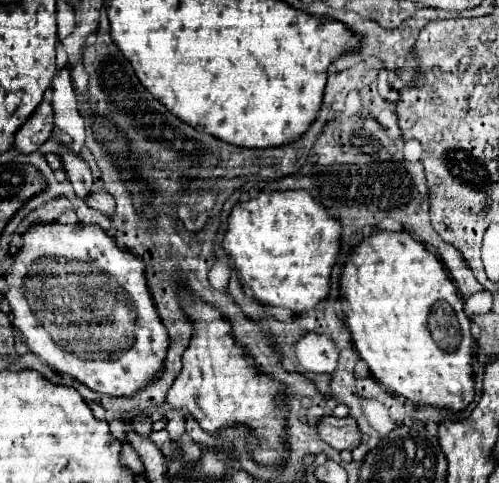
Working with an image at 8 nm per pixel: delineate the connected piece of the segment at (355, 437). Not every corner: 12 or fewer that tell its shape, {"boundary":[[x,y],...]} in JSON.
{"boundary":[[322,417],[314,429],[338,451],[360,445],[352,417]]}

